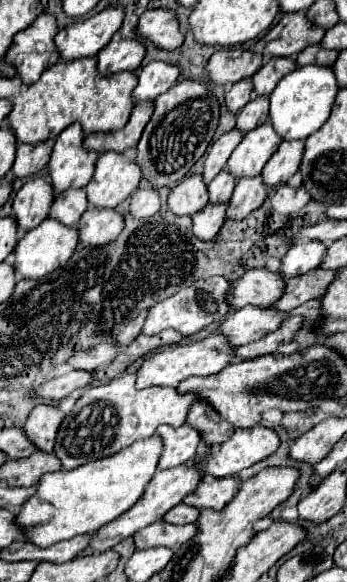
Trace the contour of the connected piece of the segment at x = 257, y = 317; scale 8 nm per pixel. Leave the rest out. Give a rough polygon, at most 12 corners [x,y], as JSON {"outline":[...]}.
{"outline":[[243,307],[219,325],[239,347],[275,331],[285,315]]}

